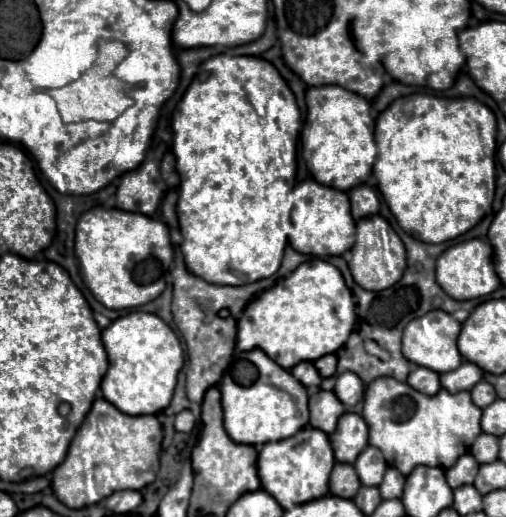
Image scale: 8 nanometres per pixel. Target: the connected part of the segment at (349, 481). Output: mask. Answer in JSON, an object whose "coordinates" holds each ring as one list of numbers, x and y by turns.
{"coordinates":[[336,463,330,475,330,493,352,499,358,489,360,489,360,481,354,467,348,463]]}

